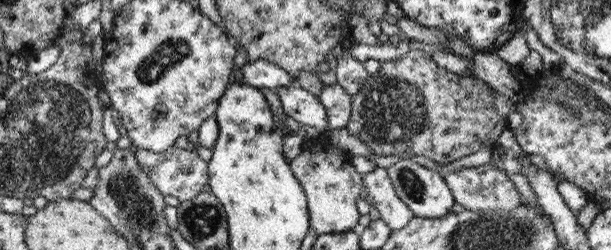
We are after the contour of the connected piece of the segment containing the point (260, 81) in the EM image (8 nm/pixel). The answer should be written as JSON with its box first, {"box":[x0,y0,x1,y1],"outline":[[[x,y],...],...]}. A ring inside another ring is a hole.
{"box":[231,60,296,90],"outline":[[[263,60],[245,63],[240,70],[234,68],[231,81],[242,82],[256,89],[268,88],[270,90],[296,85],[296,81],[283,70]]]}

